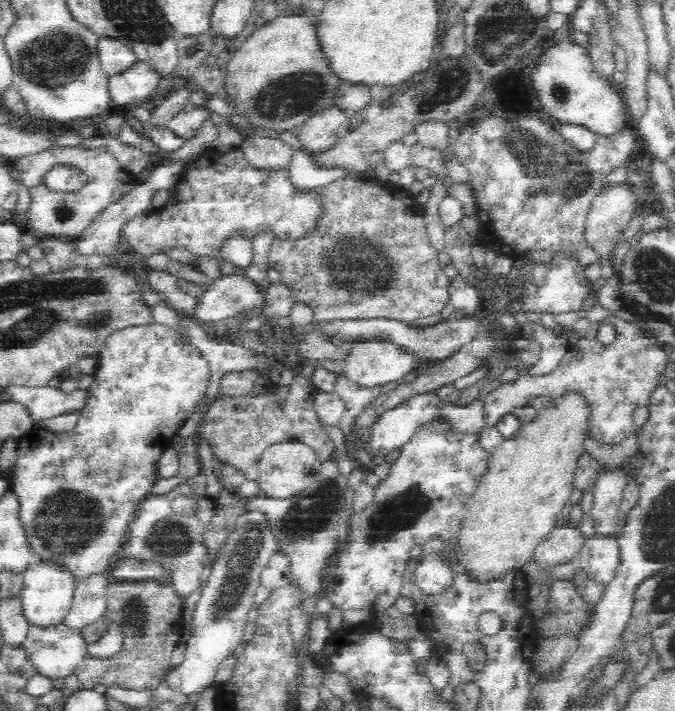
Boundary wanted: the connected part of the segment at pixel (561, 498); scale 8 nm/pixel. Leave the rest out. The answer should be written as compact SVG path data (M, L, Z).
M578 394L554 399L553 405L529 423L522 423L515 437L503 440L490 455L488 470L480 480L474 494L468 498L464 519L455 549L464 574L474 583L491 583L512 569L520 569L535 554L536 547L544 542L557 527L558 516L569 501L574 488L578 460L585 452L584 434L589 430L588 405Z

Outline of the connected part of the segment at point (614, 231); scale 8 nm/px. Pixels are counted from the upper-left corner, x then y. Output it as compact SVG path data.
M624 182L622 184L603 187L602 192L599 196L596 196L594 202L591 204L585 220L584 244L596 252L596 256L601 264L601 276L604 276L604 278L608 279L614 276L614 267L612 268L612 264L610 263L610 254L616 248L615 244L626 230L628 222L632 220L636 208L639 209L639 205L641 204L638 203L642 202L634 194L632 185Z

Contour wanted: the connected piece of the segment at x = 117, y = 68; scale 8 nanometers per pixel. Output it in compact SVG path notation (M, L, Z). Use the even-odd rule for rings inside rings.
M109 37L100 38L97 52L102 68L109 77L128 70L138 61L130 48Z

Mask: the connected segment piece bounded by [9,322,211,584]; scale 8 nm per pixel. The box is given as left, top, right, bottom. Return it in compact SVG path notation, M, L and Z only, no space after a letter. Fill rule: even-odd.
M152 323L150 326L123 328L113 332L104 343L98 356L98 364L92 375L93 383L87 388L87 399L81 408L76 426L70 432L52 432L42 427L33 426L30 431L18 438L17 462L10 480L10 491L20 504L20 523L28 540L28 550L35 556L37 562L54 563L76 579L76 584L92 575L107 575L121 552L123 540L128 535L131 523L135 520L140 505L151 495L151 489L157 480L156 462L162 452L172 445L172 436L178 433L182 422L196 410L196 406L204 400L206 388L211 377L209 364L203 359L201 352L190 344L185 344L177 331L162 323Z

